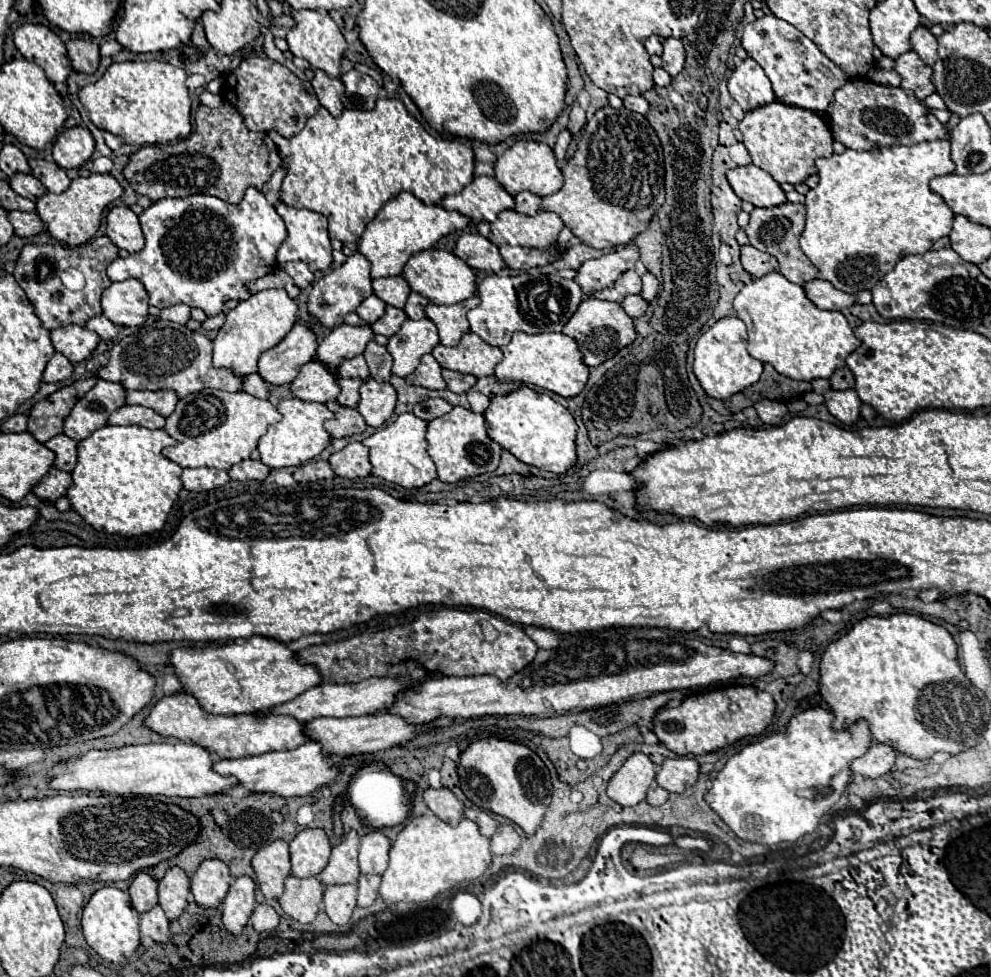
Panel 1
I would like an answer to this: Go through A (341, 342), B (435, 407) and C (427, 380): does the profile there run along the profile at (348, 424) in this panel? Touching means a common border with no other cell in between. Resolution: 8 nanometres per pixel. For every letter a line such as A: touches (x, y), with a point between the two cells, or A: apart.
A: apart
B: apart
C: apart

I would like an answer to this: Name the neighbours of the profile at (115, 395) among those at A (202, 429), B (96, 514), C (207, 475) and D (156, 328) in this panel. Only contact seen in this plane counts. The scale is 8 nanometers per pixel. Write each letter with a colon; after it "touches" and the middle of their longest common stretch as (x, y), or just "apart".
A: apart
B: touches (92, 432)
C: apart
D: touches (114, 382)

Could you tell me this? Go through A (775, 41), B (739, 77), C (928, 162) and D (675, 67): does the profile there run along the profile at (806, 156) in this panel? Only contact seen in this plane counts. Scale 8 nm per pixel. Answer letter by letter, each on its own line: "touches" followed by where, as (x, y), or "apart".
A: touches (798, 106)
B: touches (761, 105)
C: touches (818, 158)
D: apart

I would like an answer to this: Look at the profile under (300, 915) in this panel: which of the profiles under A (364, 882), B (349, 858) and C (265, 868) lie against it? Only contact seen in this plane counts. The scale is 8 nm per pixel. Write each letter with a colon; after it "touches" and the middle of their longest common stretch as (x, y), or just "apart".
A: apart
B: touches (320, 880)
C: touches (284, 886)

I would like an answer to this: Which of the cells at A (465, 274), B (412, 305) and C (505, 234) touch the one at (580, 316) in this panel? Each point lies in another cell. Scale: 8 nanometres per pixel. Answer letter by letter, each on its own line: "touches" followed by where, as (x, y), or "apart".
A: apart
B: apart
C: apart

